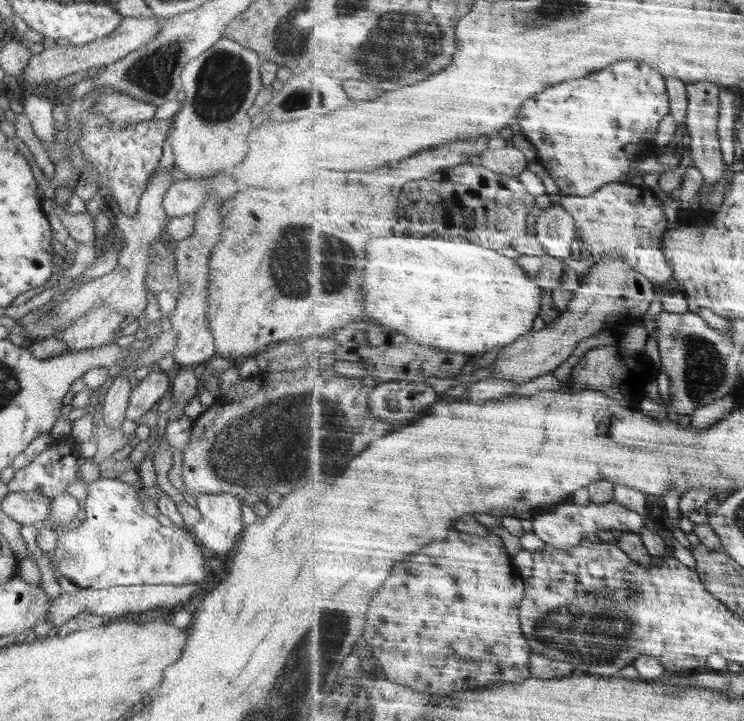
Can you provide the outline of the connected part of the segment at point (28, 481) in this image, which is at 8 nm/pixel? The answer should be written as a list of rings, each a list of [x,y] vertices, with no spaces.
[[[71,434],[52,440],[50,445],[36,455],[28,466],[14,472],[14,478],[7,484],[7,488],[9,491],[38,491],[50,499],[66,493],[68,485],[80,480],[84,475],[78,467],[80,458],[78,448],[79,443]]]

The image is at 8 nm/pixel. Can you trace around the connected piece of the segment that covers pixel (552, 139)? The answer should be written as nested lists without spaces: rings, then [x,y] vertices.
[[[628,59],[596,70],[584,78],[559,82],[548,86],[548,92],[538,94],[526,102],[517,121],[524,136],[537,149],[541,165],[569,197],[588,197],[610,183],[628,182],[632,176],[632,160],[640,156],[640,148],[653,142],[660,122],[671,114],[671,93],[666,75],[641,60]]]

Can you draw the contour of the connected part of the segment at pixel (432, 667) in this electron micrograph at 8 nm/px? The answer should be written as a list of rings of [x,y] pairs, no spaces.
[[[452,530],[450,538],[446,539],[446,542],[432,542],[424,550],[414,554],[408,562],[398,562],[396,570],[392,572],[392,578],[382,586],[382,590],[376,594],[370,605],[369,626],[364,636],[373,647],[374,657],[380,658],[378,661],[382,662],[381,666],[384,666],[387,678],[401,686],[410,686],[416,691],[429,694],[448,694],[448,692],[458,692],[458,690],[486,687],[502,681],[524,682],[532,678],[530,664],[534,652],[531,644],[528,644],[528,637],[523,631],[521,621],[521,608],[527,594],[527,579],[512,560],[508,548],[494,546],[486,538],[478,538],[478,536],[470,536],[466,532]]]

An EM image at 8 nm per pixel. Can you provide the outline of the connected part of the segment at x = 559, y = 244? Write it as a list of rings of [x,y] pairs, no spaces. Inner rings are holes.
[[[554,204],[544,209],[537,218],[537,236],[547,248],[548,255],[558,259],[574,256],[572,246],[580,240],[577,221],[564,206]]]

